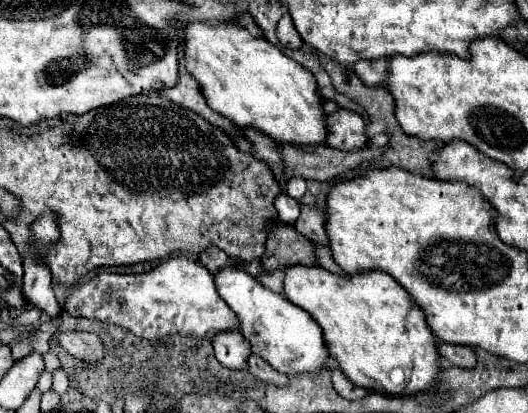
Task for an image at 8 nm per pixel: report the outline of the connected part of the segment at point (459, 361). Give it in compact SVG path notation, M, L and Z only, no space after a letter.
M439 341L439 351L455 367L471 369L471 365L475 365L475 351L471 347L459 347L459 345L455 347L455 345Z

